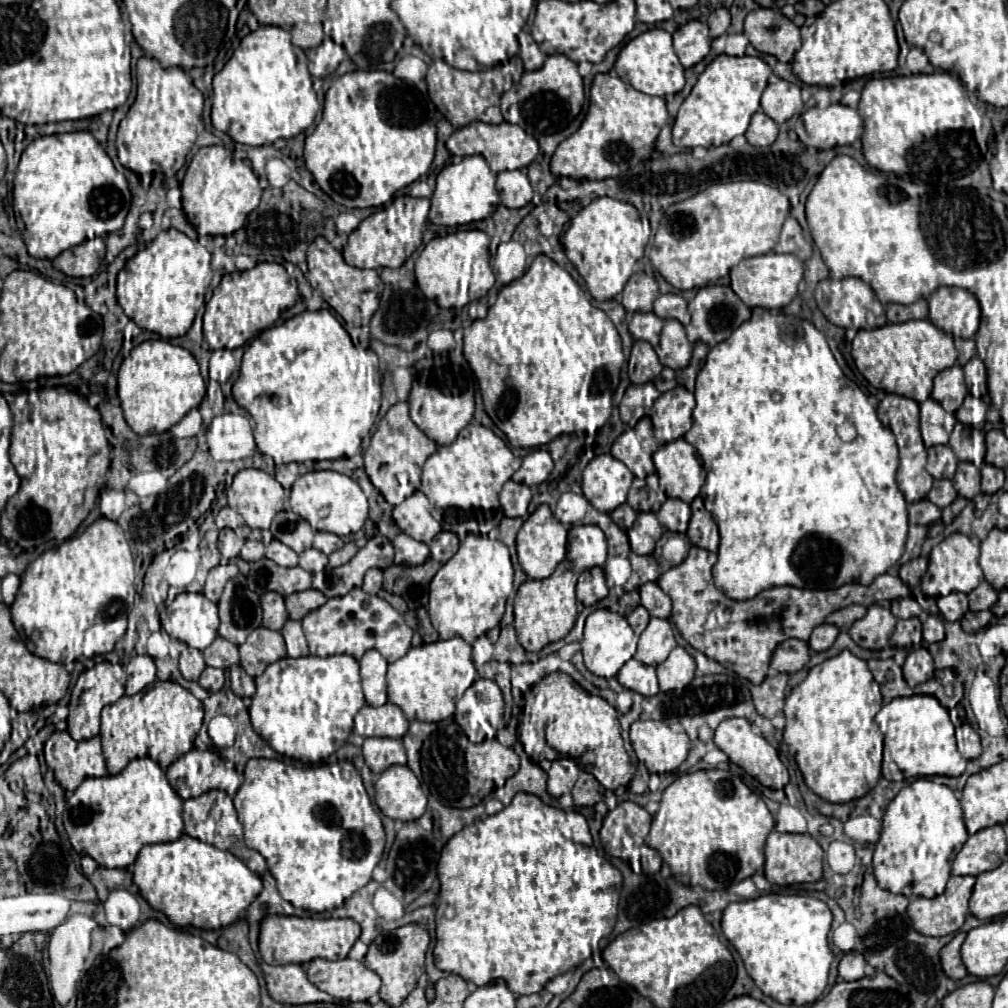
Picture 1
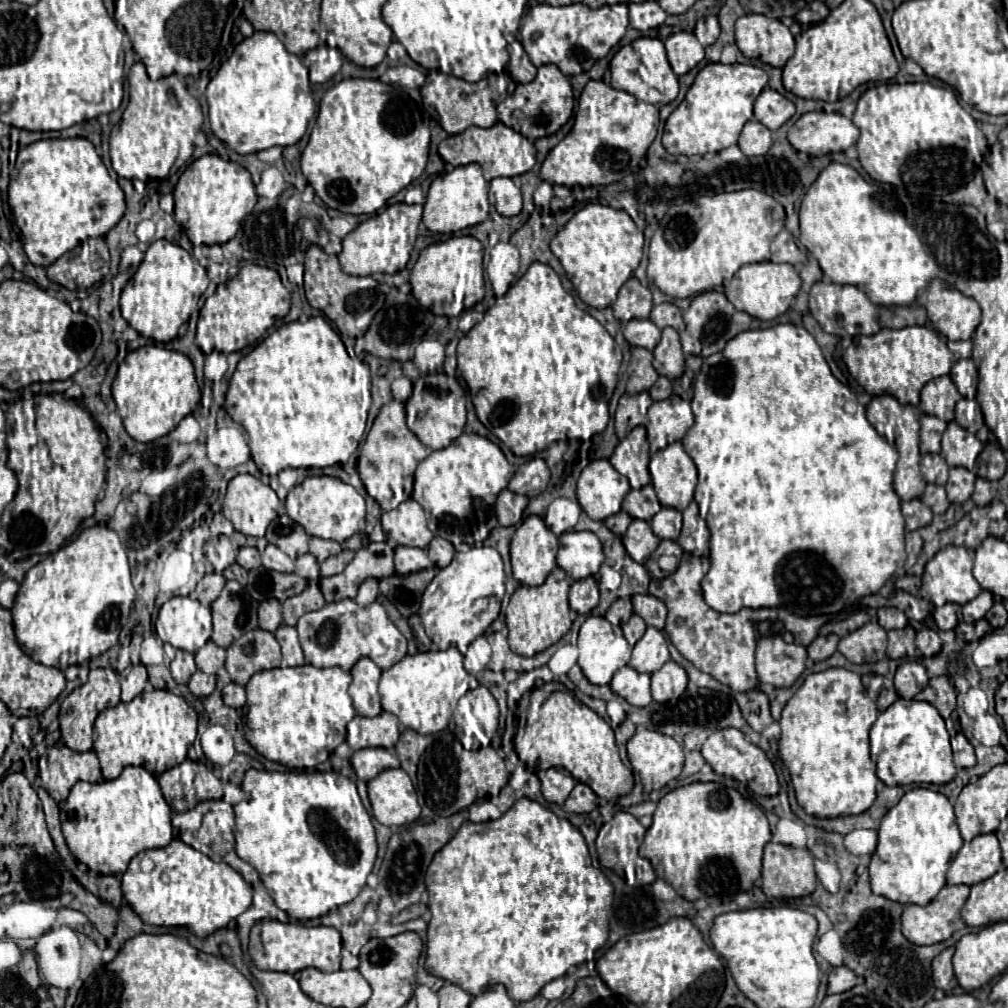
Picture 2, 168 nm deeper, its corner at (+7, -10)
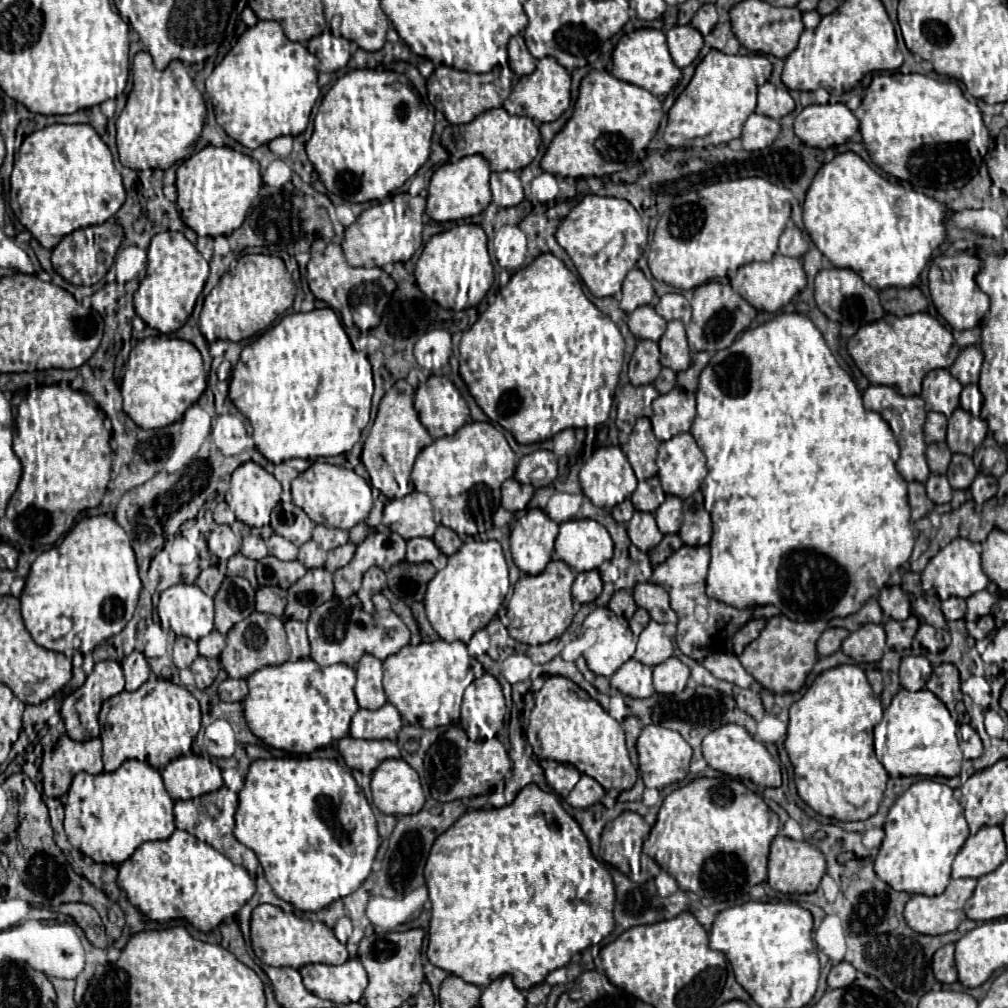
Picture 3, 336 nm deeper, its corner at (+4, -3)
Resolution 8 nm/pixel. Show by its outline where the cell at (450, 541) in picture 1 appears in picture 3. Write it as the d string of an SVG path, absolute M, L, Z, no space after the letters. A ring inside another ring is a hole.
M438 526L438 530L434 532L432 536L434 544L438 550L442 550L446 556L452 556L460 546L462 546L462 540L458 538L458 534L446 526Z

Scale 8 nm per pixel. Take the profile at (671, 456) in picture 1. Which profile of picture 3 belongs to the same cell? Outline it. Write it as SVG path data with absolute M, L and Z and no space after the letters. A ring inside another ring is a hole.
M688 432L662 442L656 464L662 490L682 500L690 498L706 478L706 458Z

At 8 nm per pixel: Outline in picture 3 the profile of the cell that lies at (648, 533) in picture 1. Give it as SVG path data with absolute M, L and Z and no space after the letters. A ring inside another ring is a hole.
M634 512L626 528L632 544L642 552L650 552L664 538L664 534L656 526L654 514L648 512Z

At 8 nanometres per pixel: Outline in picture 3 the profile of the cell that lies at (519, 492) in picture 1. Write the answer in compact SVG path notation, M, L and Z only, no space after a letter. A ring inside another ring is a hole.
M510 478L502 484L502 508L508 512L522 512L528 506L532 494L534 488L530 484L518 484L514 478Z

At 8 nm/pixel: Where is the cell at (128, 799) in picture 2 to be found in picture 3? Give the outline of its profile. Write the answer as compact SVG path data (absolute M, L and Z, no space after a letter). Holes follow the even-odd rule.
M126 760L114 772L102 772L98 776L92 776L88 772L78 772L78 776L74 776L68 796L66 796L64 830L68 834L70 844L74 848L78 848L82 854L90 856L94 862L118 866L118 864L126 862L142 842L170 838L170 834L176 830L172 806L174 806L174 800L168 796L164 784L162 784L160 772L146 762Z

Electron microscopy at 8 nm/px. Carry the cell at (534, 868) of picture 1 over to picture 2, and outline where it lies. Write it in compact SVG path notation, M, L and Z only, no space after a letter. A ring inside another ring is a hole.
M527 797L519 799L507 813L503 813L499 819L495 819L491 823L479 823L477 825L477 823L467 821L455 833L455 837L441 851L437 851L437 855L433 857L433 861L427 869L425 885L427 885L427 891L429 891L429 909L431 909L425 969L435 977L441 977L445 981L451 981L451 983L463 987L471 995L481 995L485 987L501 983L501 985L507 987L507 993L513 1001L517 1001L517 1003L529 1001L535 995L539 995L543 985L547 985L549 981L553 981L557 977L567 975L567 971L571 967L577 967L581 963L594 960L595 953L605 945L609 936L609 919L611 903L613 903L613 885L611 885L611 881L603 875L601 869L595 869L591 865L591 857L589 857L585 839L569 821L559 819L553 811L545 809L543 805L539 805L537 801L531 801Z

